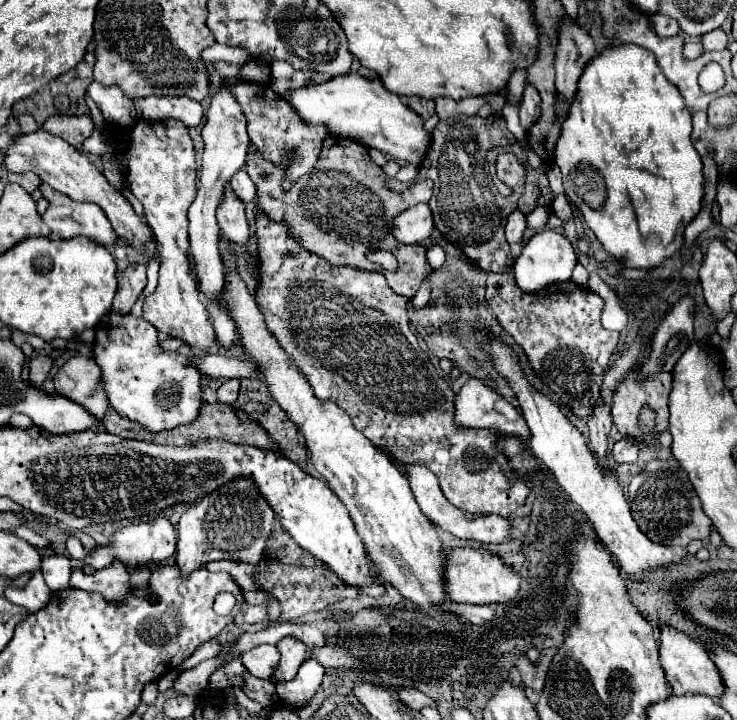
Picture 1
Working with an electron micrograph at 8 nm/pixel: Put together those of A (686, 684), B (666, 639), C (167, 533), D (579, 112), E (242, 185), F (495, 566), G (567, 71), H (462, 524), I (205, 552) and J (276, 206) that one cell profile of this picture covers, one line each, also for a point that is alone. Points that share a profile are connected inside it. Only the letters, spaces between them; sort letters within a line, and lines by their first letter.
A B
C
D
E
F
G
H
I
J

